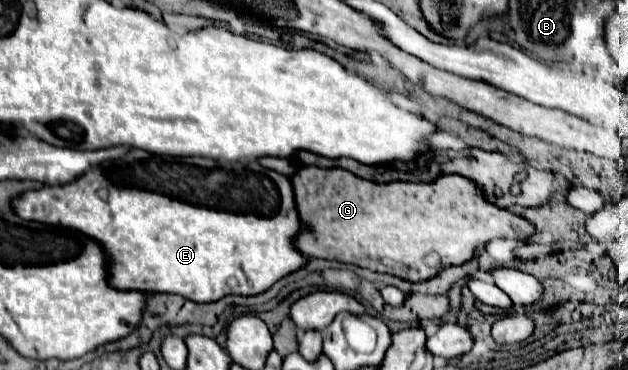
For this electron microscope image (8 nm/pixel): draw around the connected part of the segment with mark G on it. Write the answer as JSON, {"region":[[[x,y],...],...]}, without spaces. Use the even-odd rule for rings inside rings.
{"region":[[[303,166],[293,174],[291,184],[299,220],[303,224],[299,236],[295,238],[295,248],[303,256],[339,260],[345,264],[369,268],[373,272],[393,274],[411,282],[427,280],[441,268],[465,264],[467,260],[473,258],[473,248],[477,248],[477,244],[487,244],[495,238],[525,240],[535,232],[533,224],[529,224],[525,218],[489,204],[481,196],[477,184],[461,176],[439,176],[429,184],[415,184],[415,182],[377,184],[353,176],[343,168],[323,170],[317,166]],[[431,256],[439,258],[439,266],[429,266]]]}

